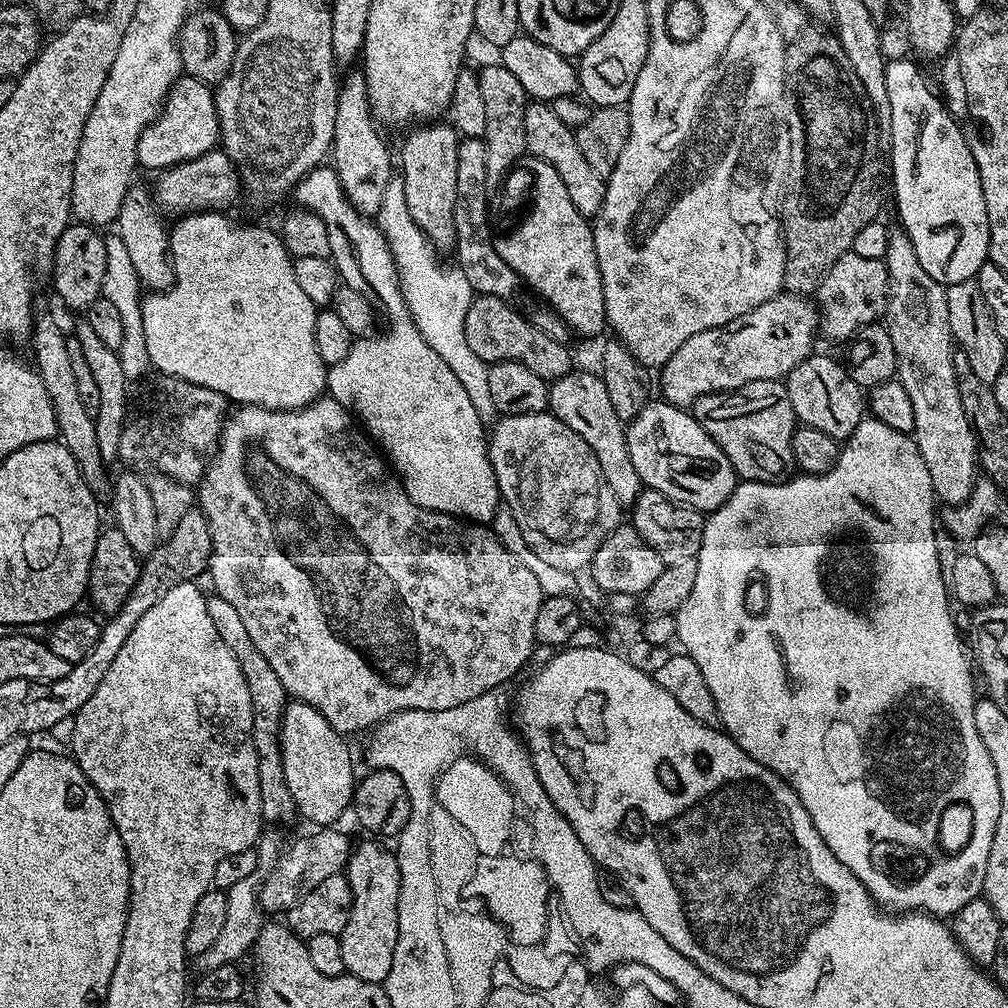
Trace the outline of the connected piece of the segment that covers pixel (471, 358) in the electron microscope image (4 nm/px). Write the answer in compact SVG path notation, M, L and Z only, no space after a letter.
M393 178L390 186L386 186L386 194L382 194L382 206L376 211L374 223L392 251L392 257L398 270L398 278L402 286L402 298L406 298L406 306L412 315L414 326L418 326L418 334L450 366L450 371L458 377L458 382L466 390L474 410L478 410L478 418L486 425L497 419L494 398L490 395L490 378L485 360L474 354L474 349L466 343L466 310L470 310L473 298L470 282L466 282L466 274L462 274L459 266L447 268L438 257L438 249L428 240L428 236L418 230L414 218L410 218L410 210L406 210L406 194L403 179Z

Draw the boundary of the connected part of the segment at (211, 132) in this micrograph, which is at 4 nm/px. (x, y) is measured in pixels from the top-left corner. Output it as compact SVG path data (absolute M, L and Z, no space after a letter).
M181 75L168 91L160 115L142 130L142 138L138 138L136 162L141 169L153 168L153 173L159 174L166 168L185 164L211 152L219 144L220 123L213 89L193 76Z

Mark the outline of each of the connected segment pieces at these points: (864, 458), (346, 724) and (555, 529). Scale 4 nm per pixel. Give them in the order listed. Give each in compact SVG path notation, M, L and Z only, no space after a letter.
M865 418L860 421L860 424L854 430L854 434L850 434L847 440L843 441L840 456L830 470L826 470L817 476L796 474L791 478L785 478L770 484L758 482L757 480L746 480L737 483L736 489L730 494L730 498L726 503L720 508L715 508L713 512L707 513L704 529L702 530L702 546L700 547L700 553L695 558L694 590L690 590L690 598L686 598L686 602L682 602L682 606L674 615L676 617L676 640L678 644L684 647L681 648L683 655L694 658L698 670L702 670L702 678L706 678L706 686L710 686L710 694L714 694L714 706L718 706L720 728L727 732L728 737L747 756L754 758L754 762L766 766L792 787L794 794L798 794L802 806L806 806L806 814L810 814L812 825L818 830L822 842L826 842L826 846L830 846L834 858L838 858L838 862L842 862L842 866L849 868L863 884L871 885L873 883L868 868L868 844L870 840L904 840L904 844L928 844L928 840L932 840L932 832L942 832L942 829L936 825L936 816L946 816L949 811L948 807L951 804L968 804L967 811L976 819L976 836L972 836L972 844L968 844L968 848L964 848L964 856L959 856L954 851L953 860L948 860L948 864L943 864L940 868L932 868L932 872L928 872L928 876L924 876L924 880L920 880L920 884L916 884L916 888L910 889L907 894L894 890L883 890L886 898L888 898L888 906L891 906L893 902L910 902L910 910L923 910L927 915L937 918L951 918L955 916L958 910L962 910L962 906L966 906L966 902L977 899L983 893L986 862L990 858L990 846L994 842L994 834L998 826L1000 795L998 794L998 774L994 774L994 762L990 762L990 754L978 734L978 729L974 726L974 706L978 699L978 693L976 693L975 686L972 685L972 672L968 669L968 660L970 664L969 653L968 656L964 653L964 644L960 641L959 634L956 633L955 622L952 621L953 605L950 603L950 589L946 583L946 572L942 564L940 568L940 548L936 545L936 524L938 528L936 491L930 482L930 470L926 470L926 462L918 450L915 439L909 433L890 430L890 426L886 426L886 422Z
M327 394L305 408L289 412L237 407L225 419L224 428L220 431L220 446L200 479L198 507L208 520L212 539L212 557L208 560L207 570L214 574L215 595L226 598L226 602L234 606L254 646L258 646L266 662L270 662L289 697L314 706L314 710L318 710L318 714L322 714L322 718L326 718L326 722L341 734L360 732L363 728L375 729L397 712L450 710L454 706L462 706L462 702L470 702L470 698L478 698L478 694L495 692L515 672L523 670L524 663L532 656L532 647L537 647L535 622L546 594L530 566L514 558L514 554L502 546L500 537L493 534L491 527L461 520L445 512L419 508L406 494L385 457L370 443L352 413Z
M551 411L534 414L514 414L500 416L491 425L488 436L488 457L500 487L503 503L514 514L518 522L518 530L522 530L522 538L545 562L558 570L566 570L573 574L579 568L587 569L591 565L598 546L621 523L622 509L614 498L610 486L606 486L606 478L602 478L602 466L598 466L598 458L594 458L594 450L566 426Z

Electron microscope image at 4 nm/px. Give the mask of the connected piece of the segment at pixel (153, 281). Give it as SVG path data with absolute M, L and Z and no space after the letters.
M133 186L129 188L126 198L122 198L120 213L114 225L115 235L120 236L126 245L130 263L134 266L134 274L138 274L141 285L149 293L165 292L174 283L172 258L168 251L170 232L166 224L164 228L160 216L162 217L161 209L154 206L149 189L147 192L144 188Z

